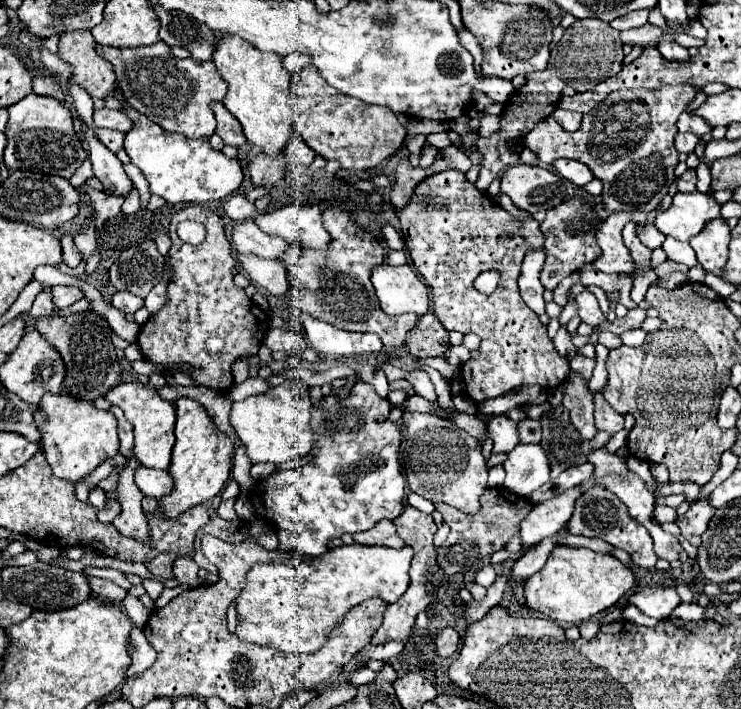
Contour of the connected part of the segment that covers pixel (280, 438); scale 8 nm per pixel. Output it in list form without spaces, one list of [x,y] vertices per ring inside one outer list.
[[[290,384],[274,386],[266,394],[250,396],[232,404],[230,424],[234,426],[240,442],[246,448],[246,456],[252,464],[272,462],[282,464],[308,454],[314,446],[314,432],[310,426],[312,404],[308,394],[300,394]]]

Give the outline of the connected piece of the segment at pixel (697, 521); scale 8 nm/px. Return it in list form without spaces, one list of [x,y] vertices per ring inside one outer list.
[[[704,498],[704,500],[696,500],[696,502],[692,502],[690,504],[690,510],[684,514],[684,516],[680,516],[680,518],[676,518],[676,524],[678,524],[678,528],[682,530],[682,536],[692,544],[692,546],[700,546],[700,536],[702,536],[702,532],[708,528],[708,522],[710,522],[710,518],[714,516],[714,512],[716,512],[716,508],[714,506],[710,506],[710,500],[708,498]]]

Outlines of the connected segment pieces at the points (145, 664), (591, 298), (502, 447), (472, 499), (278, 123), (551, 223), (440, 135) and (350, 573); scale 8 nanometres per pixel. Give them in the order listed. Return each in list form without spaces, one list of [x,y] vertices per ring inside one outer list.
[[[134,628],[130,634],[130,642],[134,646],[134,654],[132,654],[132,666],[128,668],[126,678],[144,674],[146,668],[150,668],[156,662],[156,650],[150,646],[150,642],[146,640],[146,634],[142,628]]]
[[[588,290],[580,292],[576,296],[576,302],[578,302],[578,316],[582,318],[582,322],[586,322],[586,324],[590,324],[590,326],[596,328],[600,322],[606,320],[606,316],[600,310],[598,300],[596,300],[596,296],[592,292],[588,292]]]
[[[492,414],[486,420],[488,436],[494,442],[494,452],[510,452],[518,444],[516,422],[510,420],[506,414]]]
[[[408,412],[402,416],[402,424],[406,428],[406,434],[404,434],[406,448],[402,450],[402,466],[404,466],[404,474],[406,474],[410,490],[424,496],[430,502],[444,502],[466,514],[476,514],[480,510],[480,496],[488,488],[486,486],[488,464],[486,464],[486,458],[482,456],[480,442],[476,438],[472,438],[468,432],[460,430],[454,422],[432,416],[432,414],[418,414],[418,412],[410,414]]]
[[[224,36],[216,46],[212,62],[228,82],[224,106],[234,118],[238,118],[248,142],[260,146],[268,156],[284,154],[292,138],[296,112],[290,90],[290,74],[282,66],[282,58],[274,52],[260,52],[238,36]]]
[[[570,196],[566,202],[546,212],[546,218],[542,222],[542,232],[546,236],[546,246],[544,246],[546,262],[540,272],[540,282],[546,290],[556,290],[556,286],[574,270],[592,264],[598,256],[602,256],[602,250],[596,242],[596,228],[600,226],[600,220],[588,224],[588,212],[596,212],[596,208],[590,200],[582,196]]]
[[[444,130],[444,132],[436,132],[436,134],[430,134],[426,140],[428,140],[430,144],[434,144],[438,150],[442,150],[442,148],[446,148],[446,146],[452,144],[450,138],[448,138],[448,130]]]
[[[342,544],[312,560],[306,560],[300,552],[296,554],[288,564],[256,564],[246,574],[246,586],[236,600],[240,620],[236,628],[238,638],[284,652],[316,652],[324,644],[326,634],[352,606],[374,596],[392,604],[410,584],[410,546],[396,550],[386,546]]]

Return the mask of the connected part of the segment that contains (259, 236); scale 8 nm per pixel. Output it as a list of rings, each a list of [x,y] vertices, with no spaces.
[[[246,220],[234,226],[232,232],[234,248],[238,254],[254,254],[258,258],[282,260],[282,254],[288,250],[288,242],[276,236],[262,232],[254,220]]]

